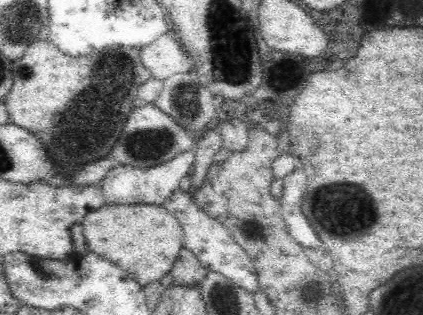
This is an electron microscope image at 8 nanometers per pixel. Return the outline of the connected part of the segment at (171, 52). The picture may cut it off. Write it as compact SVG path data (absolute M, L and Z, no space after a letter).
M169 29L154 43L140 48L141 61L150 72L150 77L163 81L176 73L186 73L193 69L193 60L184 51L181 43L175 39L175 33Z

